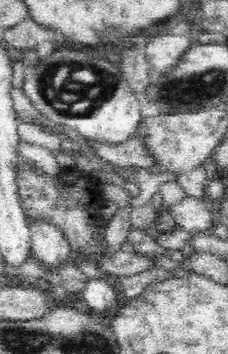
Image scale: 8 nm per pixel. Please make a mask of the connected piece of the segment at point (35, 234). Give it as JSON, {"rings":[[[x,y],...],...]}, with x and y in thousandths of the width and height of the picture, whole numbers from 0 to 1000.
{"rings":[[[158,619],[132,627],[132,636],[136,715],[149,715],[149,726],[193,749],[254,766],[285,734],[320,726],[298,669],[263,641],[202,630],[184,619]]]}

